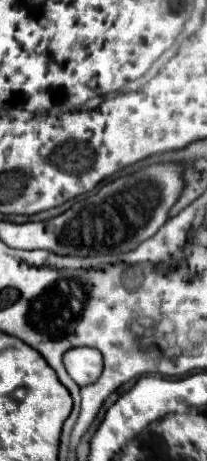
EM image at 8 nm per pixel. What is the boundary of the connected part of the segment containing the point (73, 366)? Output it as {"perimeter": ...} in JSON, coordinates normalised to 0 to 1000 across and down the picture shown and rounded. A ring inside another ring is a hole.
{"perimeter":[[[391,751],[391,755],[343,755],[304,772],[304,790],[324,811],[382,833],[420,837],[449,833],[488,807],[498,807],[498,772],[478,759]]]}

